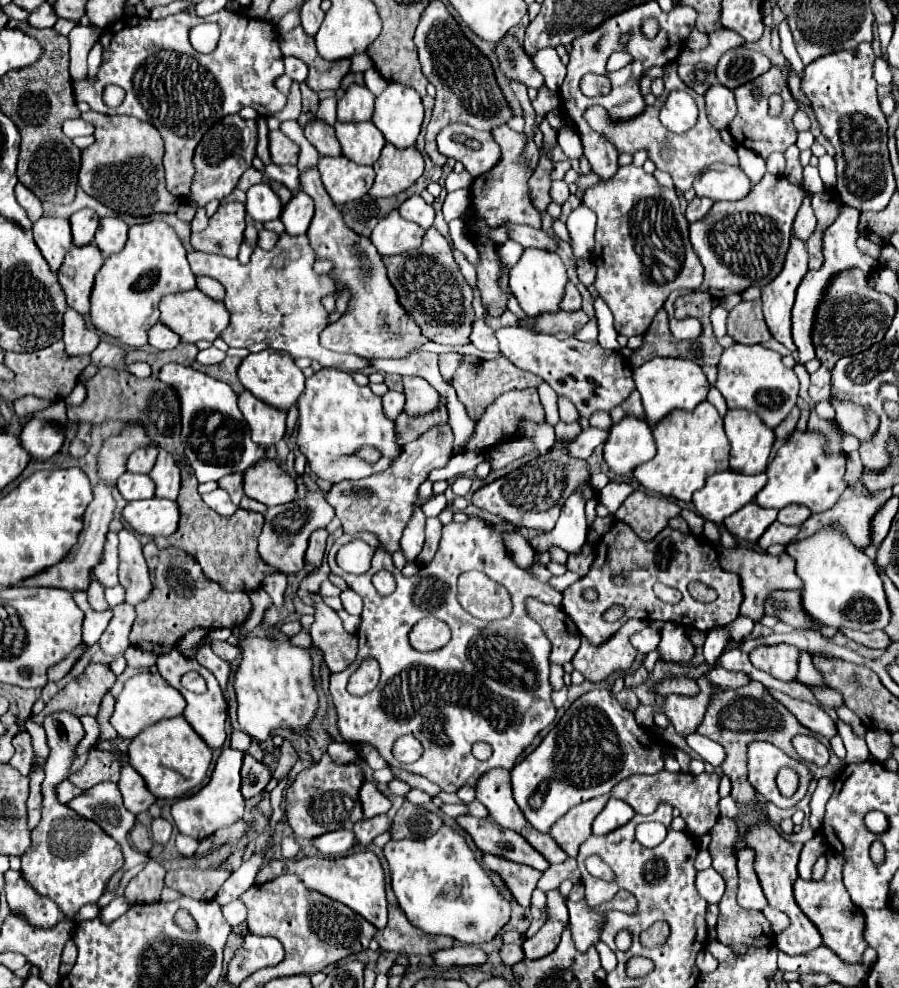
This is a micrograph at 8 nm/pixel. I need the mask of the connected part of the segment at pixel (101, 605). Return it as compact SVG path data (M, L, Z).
M90 575L90 587L88 587L88 603L92 609L96 611L106 611L108 609L108 603L104 599L104 585L94 577Z

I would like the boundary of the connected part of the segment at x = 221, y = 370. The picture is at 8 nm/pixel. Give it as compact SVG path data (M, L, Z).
M226 357L222 363L218 363L218 365L208 365L208 367L204 367L204 365L200 365L200 363L194 361L194 363L192 363L192 369L202 371L202 373L206 373L206 375L210 375L210 377L216 377L216 379L228 383L236 393L242 393L244 387L242 387L242 383L240 383L238 375L236 375L236 369L238 369L240 361L242 361L242 359L238 359L238 357Z

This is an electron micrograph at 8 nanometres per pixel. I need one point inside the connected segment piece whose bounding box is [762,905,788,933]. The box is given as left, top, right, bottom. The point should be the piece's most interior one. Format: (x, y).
(779, 921)

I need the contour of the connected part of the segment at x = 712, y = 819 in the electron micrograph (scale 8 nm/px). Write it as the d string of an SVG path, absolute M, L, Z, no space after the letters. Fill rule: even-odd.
M660 771L654 775L632 775L632 777L620 781L620 785L616 785L616 789L612 789L610 795L626 801L640 815L654 813L660 803L668 803L672 807L678 807L689 832L701 837L709 833L720 817L720 809L718 809L719 784L720 775L716 775L716 773L702 773L702 775L694 777L690 773Z

